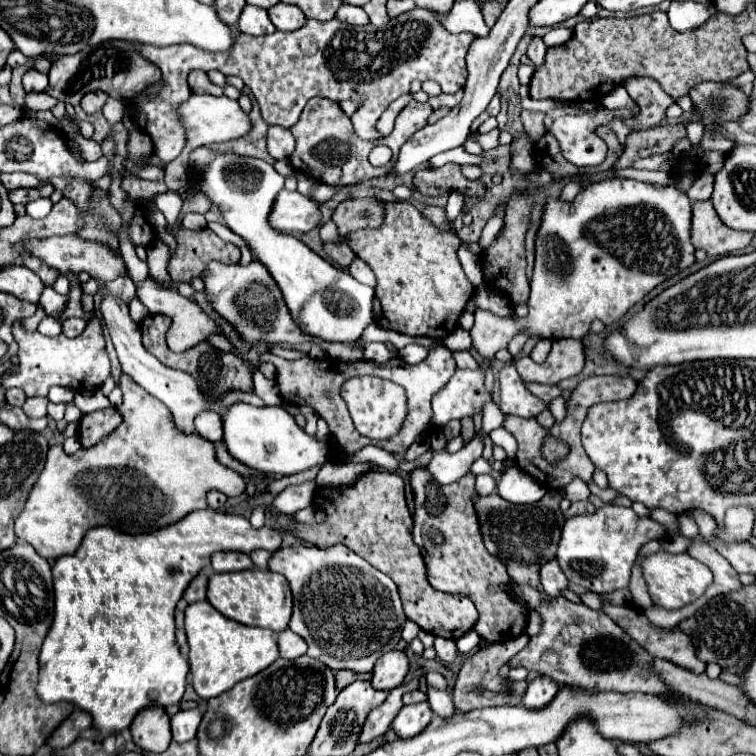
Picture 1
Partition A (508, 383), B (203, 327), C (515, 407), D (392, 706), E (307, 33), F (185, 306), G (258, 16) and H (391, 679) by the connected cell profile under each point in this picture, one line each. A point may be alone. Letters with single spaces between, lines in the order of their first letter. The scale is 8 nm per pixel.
A C
B F
D
E
G
H

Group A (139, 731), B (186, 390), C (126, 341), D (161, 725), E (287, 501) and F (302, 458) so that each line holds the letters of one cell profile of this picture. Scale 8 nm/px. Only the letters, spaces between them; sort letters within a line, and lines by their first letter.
A D
B C
E
F

